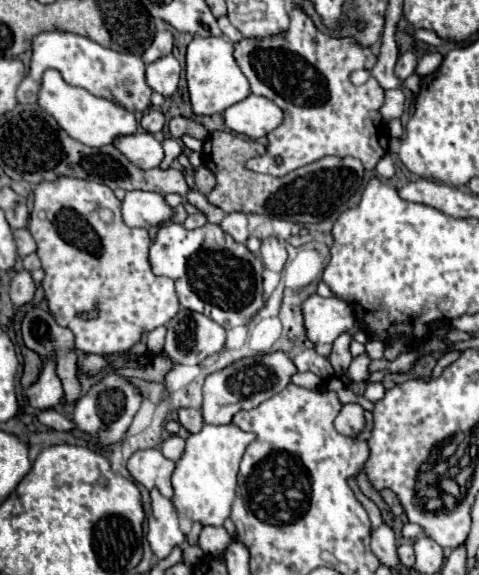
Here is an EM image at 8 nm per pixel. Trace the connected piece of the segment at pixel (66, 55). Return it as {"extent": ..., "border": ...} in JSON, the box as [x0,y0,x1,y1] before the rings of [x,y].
{"extent":[18,32,152,112],"border":[[[42,32],[32,38],[32,58],[30,58],[30,72],[22,80],[18,88],[24,92],[38,92],[40,80],[44,70],[58,70],[66,84],[84,88],[94,92],[94,96],[118,96],[118,104],[130,112],[144,112],[150,106],[152,88],[146,84],[144,78],[144,62],[140,56],[114,52],[92,42],[86,36],[70,34],[70,32]]]}

